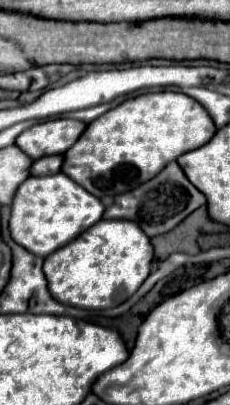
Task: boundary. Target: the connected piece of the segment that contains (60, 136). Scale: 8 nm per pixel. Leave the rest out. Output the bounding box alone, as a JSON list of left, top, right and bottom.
[17,118,85,158]

